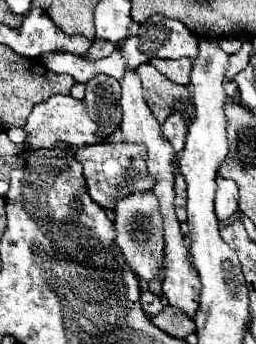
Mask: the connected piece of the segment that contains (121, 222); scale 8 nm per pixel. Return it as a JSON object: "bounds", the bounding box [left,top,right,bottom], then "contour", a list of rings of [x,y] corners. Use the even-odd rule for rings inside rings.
{"bounds":[113,191,163,283],"contour":[[[141,191],[135,195],[125,195],[123,199],[117,199],[117,205],[113,209],[113,227],[115,227],[115,243],[123,251],[127,265],[135,271],[137,279],[141,283],[151,283],[161,269],[163,263],[163,221],[159,213],[157,197],[151,191]],[[149,263],[147,271],[141,271],[141,265]]]}

